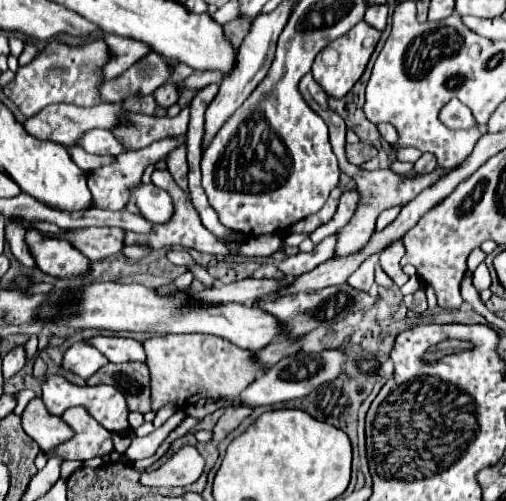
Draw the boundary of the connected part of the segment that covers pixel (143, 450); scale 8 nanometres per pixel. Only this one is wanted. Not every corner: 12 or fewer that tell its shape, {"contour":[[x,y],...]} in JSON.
{"contour":[[178,409],[160,429],[134,437],[124,453],[130,461],[156,453],[162,441],[186,419]]}

